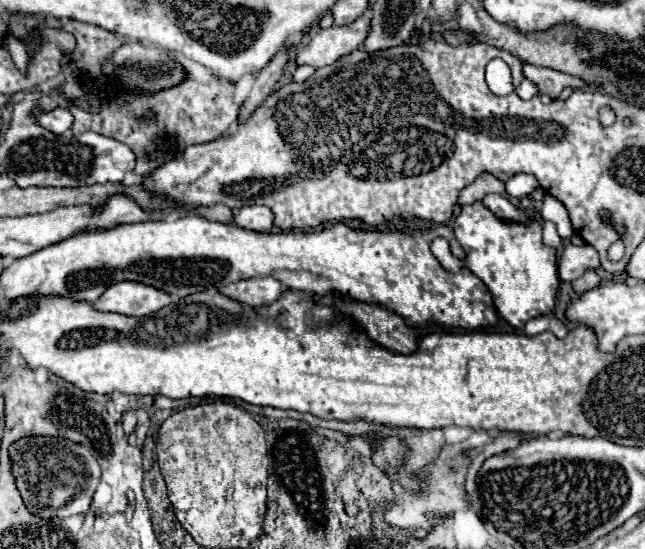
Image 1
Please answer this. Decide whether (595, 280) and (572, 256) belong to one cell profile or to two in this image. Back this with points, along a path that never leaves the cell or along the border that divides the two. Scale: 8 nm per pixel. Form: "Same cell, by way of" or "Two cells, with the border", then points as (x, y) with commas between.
Two cells, with the border (572, 284), (576, 279), (579, 279), (588, 269), (596, 270)

